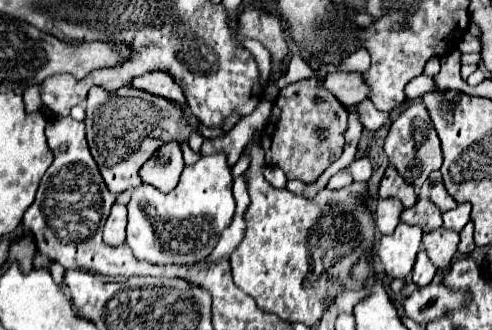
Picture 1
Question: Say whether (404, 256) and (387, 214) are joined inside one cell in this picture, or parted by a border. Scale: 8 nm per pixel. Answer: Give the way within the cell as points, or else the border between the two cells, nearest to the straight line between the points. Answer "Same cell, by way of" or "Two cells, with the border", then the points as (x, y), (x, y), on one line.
Two cells, with the border (379, 236), (392, 234), (392, 232), (395, 232), (397, 225), (399, 225), (399, 223), (401, 222)

